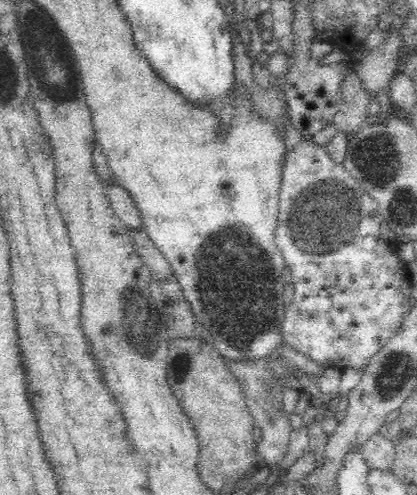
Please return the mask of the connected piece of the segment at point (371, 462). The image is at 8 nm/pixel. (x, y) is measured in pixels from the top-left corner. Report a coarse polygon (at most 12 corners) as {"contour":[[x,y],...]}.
{"contour":[[378,432],[360,455],[368,474],[390,473],[395,448]]}

